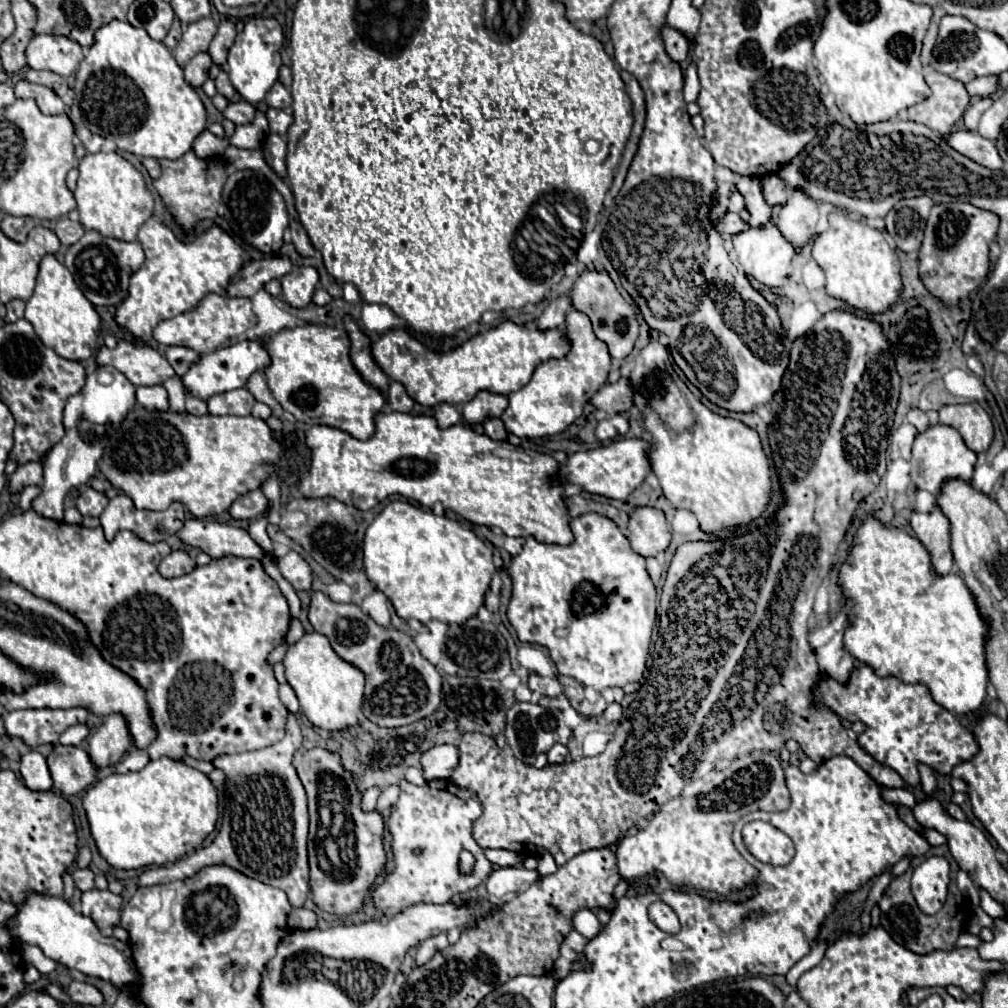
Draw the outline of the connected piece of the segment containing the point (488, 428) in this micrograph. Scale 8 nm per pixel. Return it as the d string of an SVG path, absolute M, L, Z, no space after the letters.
M495 417L485 419L483 421L483 429L485 429L485 435L489 435L491 439L499 439L499 441L507 439L507 429L505 429L501 419L495 419Z

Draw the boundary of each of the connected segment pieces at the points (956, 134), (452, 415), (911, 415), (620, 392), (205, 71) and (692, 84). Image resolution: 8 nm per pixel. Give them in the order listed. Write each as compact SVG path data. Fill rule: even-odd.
M961 129L961 131L953 131L949 137L947 137L947 143L959 151L961 155L973 159L975 163L987 167L987 169L1001 169L1003 167L1003 161L997 153L997 147L995 147L995 141L991 139L983 139L977 131L967 131L967 129Z
M441 403L435 407L435 419L439 423L439 427L451 427L451 425L457 425L461 421L461 411L459 407L451 405L451 403Z
M911 409L911 411L907 413L907 421L909 421L911 425L915 425L919 431L927 429L927 425L929 425L927 413L925 413L925 411L921 411L921 409Z
M621 377L617 383L607 383L605 387L601 387L591 403L597 409L603 409L607 413L625 413L633 407L633 399L631 399L631 383L629 377Z
M199 53L195 55L185 67L185 79L191 83L191 87L201 87L205 79L209 77L209 67L211 67L211 57L209 53Z
M689 63L687 69L685 69L683 95L685 95L685 101L687 101L687 103L695 101L697 95L699 95L699 77L697 77L697 67L695 67L695 63Z

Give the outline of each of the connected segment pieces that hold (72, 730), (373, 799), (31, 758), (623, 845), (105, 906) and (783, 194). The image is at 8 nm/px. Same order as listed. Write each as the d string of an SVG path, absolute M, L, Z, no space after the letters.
M83 723L83 725L75 725L75 727L69 727L69 729L61 735L59 743L61 743L61 745L81 745L81 741L87 739L89 731L91 731L91 729L89 729L87 723Z
M371 787L363 793L361 797L361 807L363 811L373 811L375 809L375 803L377 803L377 797L379 797L379 789L377 787Z
M29 751L21 757L21 777L23 783L33 791L49 791L53 787L47 759L39 751Z
M769 753L741 757L733 761L729 769L721 771L713 779L713 785L709 785L709 791L701 791L695 797L685 797L681 807L671 813L659 811L651 819L647 829L621 839L617 845L619 873L627 881L641 879L645 875L663 873L673 885L693 885L695 889L713 889L721 895L727 895L733 889L745 887L757 875L757 869L749 865L733 845L733 839L731 839L733 825L751 811L783 811L787 807L789 807L789 791L785 787L783 769L781 769L779 759Z
M91 889L81 897L81 913L91 917L99 929L121 925L121 905L123 897L111 891Z
M779 173L765 175L761 179L761 185L763 185L765 201L769 205L783 205L789 199L789 187L787 187L787 183L783 183L783 177Z

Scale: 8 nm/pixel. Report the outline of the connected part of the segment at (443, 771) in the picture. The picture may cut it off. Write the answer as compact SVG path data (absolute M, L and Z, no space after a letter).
M435 745L421 755L423 777L431 779L449 779L459 763L459 751L455 745Z

